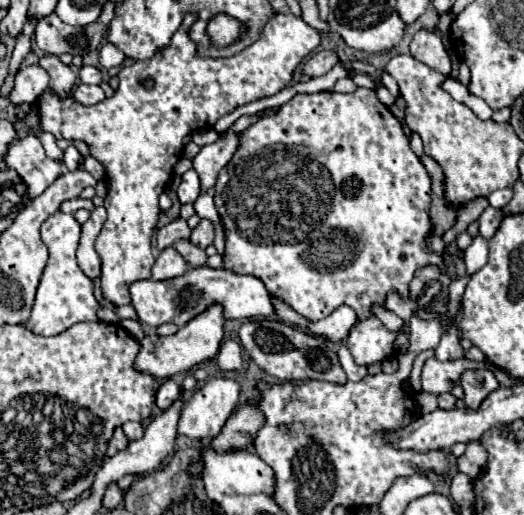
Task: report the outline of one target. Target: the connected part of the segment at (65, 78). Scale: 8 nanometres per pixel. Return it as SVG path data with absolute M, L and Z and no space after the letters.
M50 54L42 56L38 64L42 68L46 68L48 74L50 74L50 86L48 86L50 92L54 92L58 96L68 96L72 92L74 74L66 64L62 64L56 56L50 56Z

